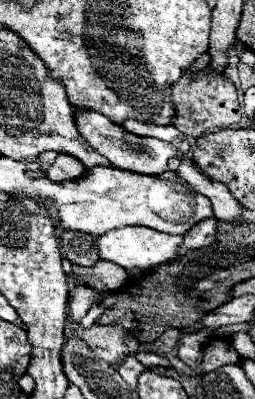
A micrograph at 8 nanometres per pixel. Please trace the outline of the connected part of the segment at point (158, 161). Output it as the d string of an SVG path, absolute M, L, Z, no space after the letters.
M84 112L84 116L76 116L76 122L78 122L78 130L86 138L86 142L96 152L106 156L114 164L114 168L120 168L120 170L160 176L168 170L166 162L178 154L178 150L170 142L160 142L156 138L132 136L124 128L116 128L116 124L112 124L106 116L100 116L98 112Z

